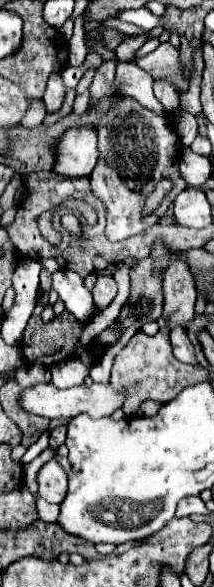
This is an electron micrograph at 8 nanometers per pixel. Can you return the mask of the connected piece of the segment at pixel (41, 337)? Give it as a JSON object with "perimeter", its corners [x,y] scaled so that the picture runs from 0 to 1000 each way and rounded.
{"perimeter":[[[182,525],[136,542],[126,562],[98,576],[98,596],[136,620],[238,624],[341,606],[360,576],[388,555],[332,532],[257,538],[238,549],[201,549]]]}

